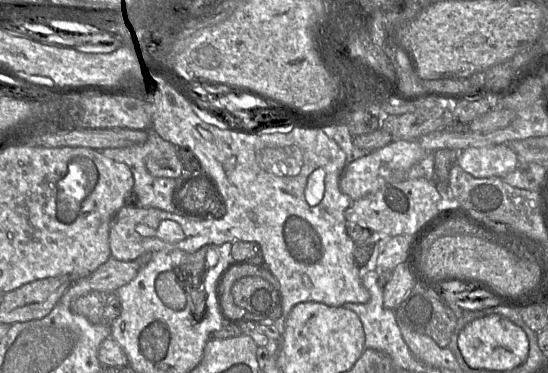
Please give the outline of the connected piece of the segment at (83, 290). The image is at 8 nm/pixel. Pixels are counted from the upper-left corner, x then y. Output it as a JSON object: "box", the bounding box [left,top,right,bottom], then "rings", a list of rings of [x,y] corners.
{"box":[60,255,151,308],"rings":[[[143,255],[134,261],[122,261],[111,256],[89,276],[75,281],[60,303],[70,308],[73,300],[92,291],[116,293],[121,286],[129,283],[137,275],[150,258],[151,255]]]}

